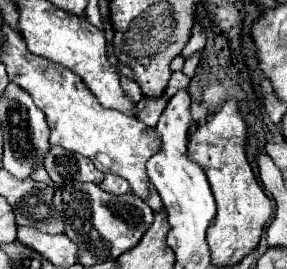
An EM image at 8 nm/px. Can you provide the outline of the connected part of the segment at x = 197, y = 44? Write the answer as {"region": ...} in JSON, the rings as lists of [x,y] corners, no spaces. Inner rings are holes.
{"region":[[[200,30],[198,34],[192,34],[192,38],[188,40],[186,48],[182,50],[182,56],[184,56],[184,58],[192,56],[196,50],[202,50],[202,48],[204,48],[204,44],[206,44],[206,32],[204,32],[204,30]]]}

